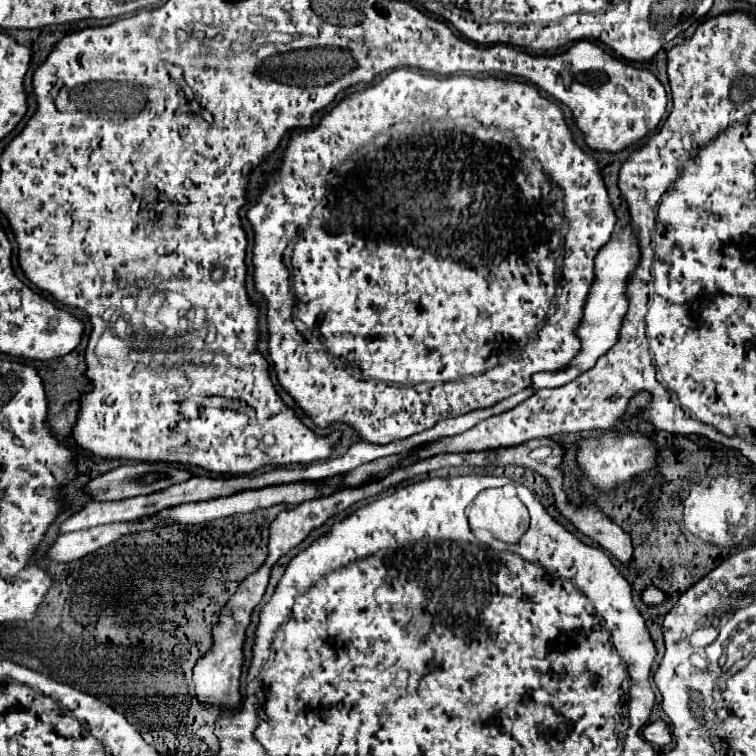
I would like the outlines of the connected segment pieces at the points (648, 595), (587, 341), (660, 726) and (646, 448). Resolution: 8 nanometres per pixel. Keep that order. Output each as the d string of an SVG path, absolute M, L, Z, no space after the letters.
M650 586L650 588L646 588L644 590L644 594L642 594L642 600L644 600L644 604L648 604L648 606L656 606L656 604L662 604L664 602L664 592L660 592L658 588L654 588L654 586Z
M632 226L614 230L610 242L596 256L596 280L586 300L584 324L580 324L580 340L582 340L580 356L572 360L570 368L562 368L560 372L540 372L532 376L532 388L538 388L538 390L540 388L560 388L576 380L582 372L590 370L596 364L596 360L618 342L622 320L628 312L628 282L632 278L632 272L638 268L638 262L640 262L640 248L638 248L636 230Z
M656 720L650 722L644 730L642 736L646 742L654 744L654 746L668 746L672 742L672 734L670 734L670 726L664 720Z
M604 432L596 440L580 440L578 464L584 476L598 488L610 490L612 486L632 480L640 472L652 470L656 466L656 442L648 436L640 434L620 434L620 432Z

